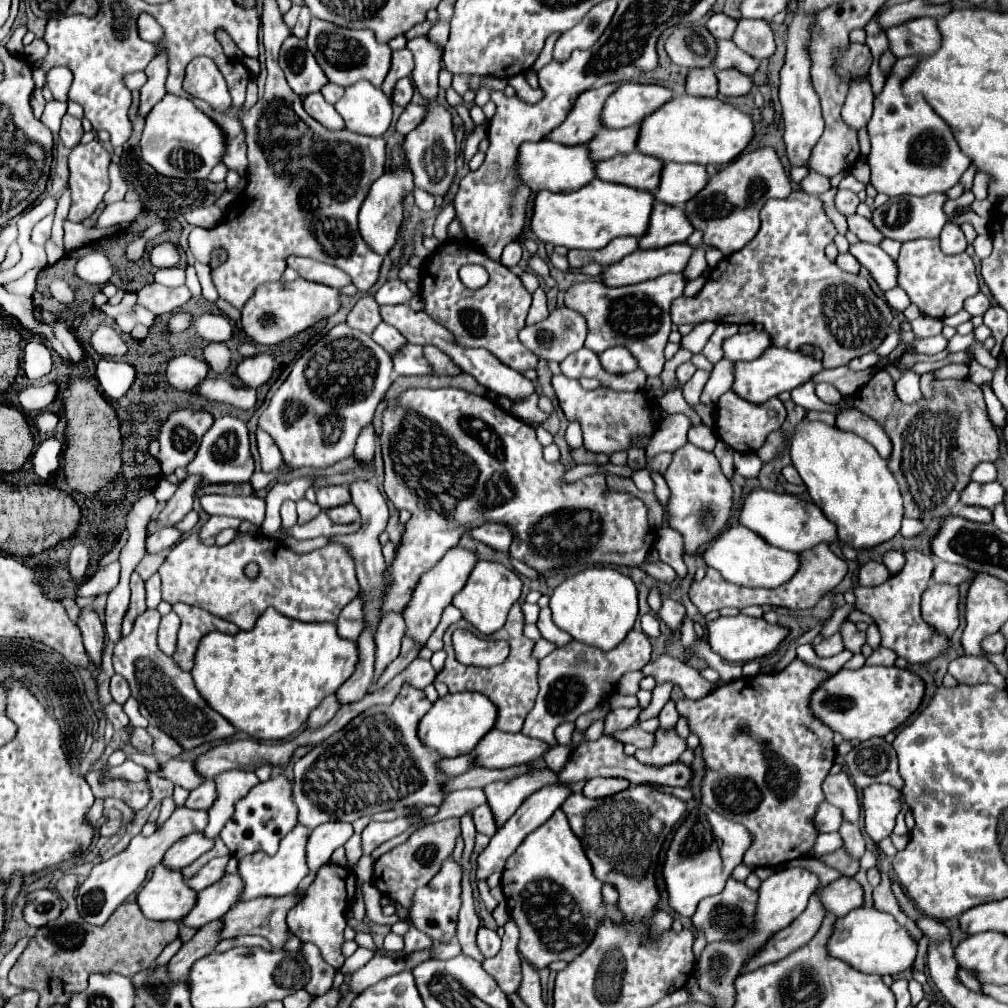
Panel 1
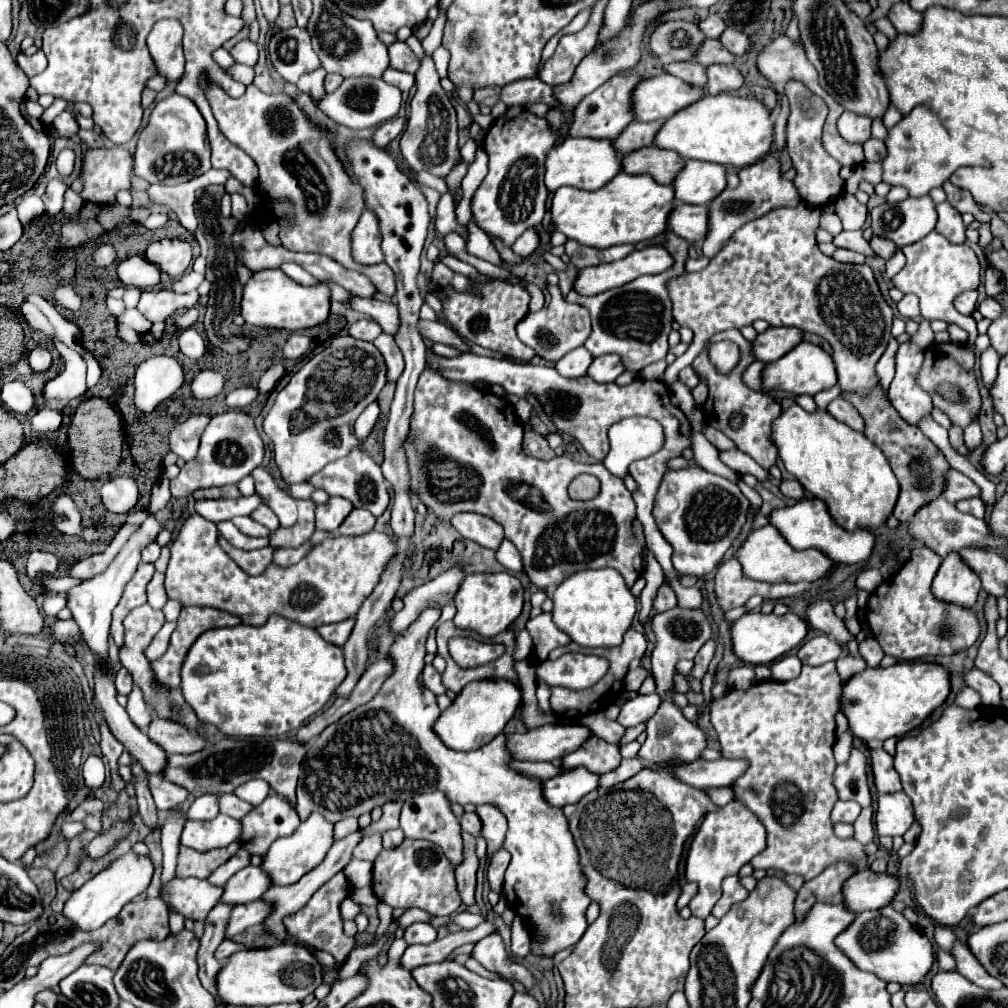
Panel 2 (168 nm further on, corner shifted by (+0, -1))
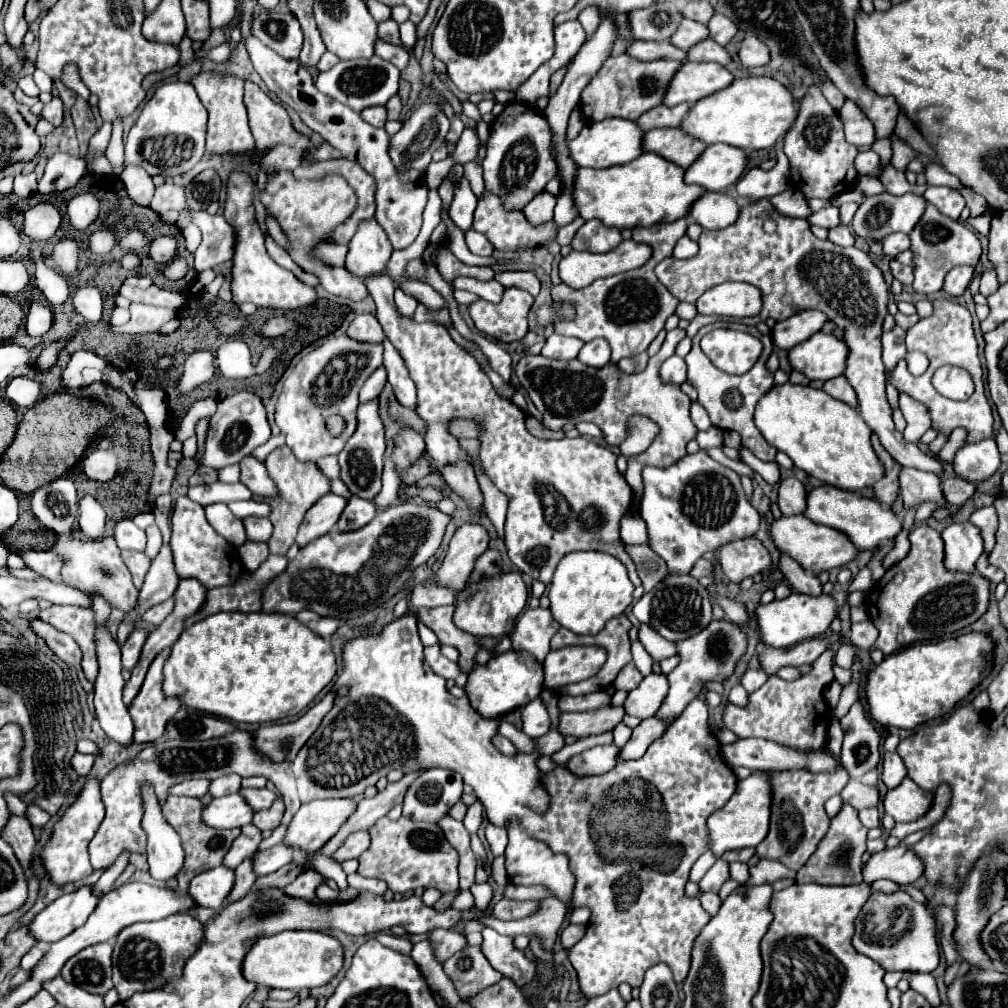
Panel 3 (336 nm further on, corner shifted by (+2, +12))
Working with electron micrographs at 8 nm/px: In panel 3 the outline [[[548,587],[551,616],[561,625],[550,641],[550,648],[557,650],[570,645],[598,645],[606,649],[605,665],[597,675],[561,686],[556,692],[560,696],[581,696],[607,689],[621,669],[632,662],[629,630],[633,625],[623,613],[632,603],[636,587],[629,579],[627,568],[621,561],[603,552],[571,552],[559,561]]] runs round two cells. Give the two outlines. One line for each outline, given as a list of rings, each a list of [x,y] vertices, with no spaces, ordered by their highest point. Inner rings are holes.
[[[598,551],[564,555],[548,587],[551,616],[561,627],[578,635],[597,635],[608,621],[621,616],[632,603],[636,588],[621,561]]]
[[[621,614],[621,616],[608,621],[605,628],[603,628],[601,632],[597,633],[597,635],[578,635],[569,631],[569,629],[565,629],[563,627],[559,628],[558,633],[553,635],[550,641],[550,648],[552,650],[557,650],[570,645],[598,645],[606,649],[606,662],[605,665],[602,666],[602,669],[599,670],[599,673],[597,673],[594,677],[591,677],[588,680],[579,681],[578,683],[570,683],[568,685],[561,686],[561,688],[556,689],[556,692],[560,696],[581,696],[588,693],[595,693],[596,691],[603,691],[612,685],[615,678],[617,678],[617,674],[621,672],[621,669],[623,669],[625,665],[629,664],[629,662],[632,662],[632,642],[629,638],[629,630],[632,627],[633,625],[631,621],[629,621],[628,617]]]

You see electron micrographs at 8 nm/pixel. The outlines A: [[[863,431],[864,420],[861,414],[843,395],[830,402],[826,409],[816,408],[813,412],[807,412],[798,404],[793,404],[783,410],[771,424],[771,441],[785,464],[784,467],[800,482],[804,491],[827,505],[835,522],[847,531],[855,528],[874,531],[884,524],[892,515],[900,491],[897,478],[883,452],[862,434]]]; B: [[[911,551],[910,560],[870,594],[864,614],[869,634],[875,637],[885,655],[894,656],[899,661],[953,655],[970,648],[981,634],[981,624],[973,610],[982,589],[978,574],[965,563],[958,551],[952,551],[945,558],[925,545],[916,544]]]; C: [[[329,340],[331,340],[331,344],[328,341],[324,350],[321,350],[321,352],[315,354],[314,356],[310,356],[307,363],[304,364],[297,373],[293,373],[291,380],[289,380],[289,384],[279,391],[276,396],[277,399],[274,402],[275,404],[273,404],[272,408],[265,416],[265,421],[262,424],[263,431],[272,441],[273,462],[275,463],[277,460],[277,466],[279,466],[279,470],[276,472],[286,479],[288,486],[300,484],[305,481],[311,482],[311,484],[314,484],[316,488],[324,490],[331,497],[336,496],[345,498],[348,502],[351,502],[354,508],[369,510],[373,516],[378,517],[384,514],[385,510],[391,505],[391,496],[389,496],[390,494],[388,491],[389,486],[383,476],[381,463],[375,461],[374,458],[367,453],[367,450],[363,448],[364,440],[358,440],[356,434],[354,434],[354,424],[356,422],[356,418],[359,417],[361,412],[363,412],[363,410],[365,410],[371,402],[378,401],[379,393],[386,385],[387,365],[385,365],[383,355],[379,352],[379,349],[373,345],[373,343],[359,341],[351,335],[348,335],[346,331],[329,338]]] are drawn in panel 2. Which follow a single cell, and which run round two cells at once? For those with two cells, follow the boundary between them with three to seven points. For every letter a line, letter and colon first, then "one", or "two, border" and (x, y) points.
A: two, border (825, 409), (837, 419), (861, 433)
B: two, border (943, 558), (932, 579), (932, 592), (944, 601), (972, 607)
C: two, border (359, 440), (345, 455), (327, 463), (308, 481)

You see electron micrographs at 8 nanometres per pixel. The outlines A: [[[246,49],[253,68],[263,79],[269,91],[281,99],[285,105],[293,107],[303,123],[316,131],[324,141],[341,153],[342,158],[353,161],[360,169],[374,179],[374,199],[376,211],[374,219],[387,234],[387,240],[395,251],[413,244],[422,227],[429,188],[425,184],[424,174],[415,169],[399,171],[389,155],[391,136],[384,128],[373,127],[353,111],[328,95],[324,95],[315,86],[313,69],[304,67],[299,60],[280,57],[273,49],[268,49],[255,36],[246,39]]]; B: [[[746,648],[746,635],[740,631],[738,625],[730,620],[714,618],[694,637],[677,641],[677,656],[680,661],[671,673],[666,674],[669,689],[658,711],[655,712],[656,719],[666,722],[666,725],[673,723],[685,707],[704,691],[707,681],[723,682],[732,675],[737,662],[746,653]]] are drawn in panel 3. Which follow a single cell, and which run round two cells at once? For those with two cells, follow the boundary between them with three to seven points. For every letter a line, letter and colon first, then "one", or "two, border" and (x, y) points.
A: one
B: one

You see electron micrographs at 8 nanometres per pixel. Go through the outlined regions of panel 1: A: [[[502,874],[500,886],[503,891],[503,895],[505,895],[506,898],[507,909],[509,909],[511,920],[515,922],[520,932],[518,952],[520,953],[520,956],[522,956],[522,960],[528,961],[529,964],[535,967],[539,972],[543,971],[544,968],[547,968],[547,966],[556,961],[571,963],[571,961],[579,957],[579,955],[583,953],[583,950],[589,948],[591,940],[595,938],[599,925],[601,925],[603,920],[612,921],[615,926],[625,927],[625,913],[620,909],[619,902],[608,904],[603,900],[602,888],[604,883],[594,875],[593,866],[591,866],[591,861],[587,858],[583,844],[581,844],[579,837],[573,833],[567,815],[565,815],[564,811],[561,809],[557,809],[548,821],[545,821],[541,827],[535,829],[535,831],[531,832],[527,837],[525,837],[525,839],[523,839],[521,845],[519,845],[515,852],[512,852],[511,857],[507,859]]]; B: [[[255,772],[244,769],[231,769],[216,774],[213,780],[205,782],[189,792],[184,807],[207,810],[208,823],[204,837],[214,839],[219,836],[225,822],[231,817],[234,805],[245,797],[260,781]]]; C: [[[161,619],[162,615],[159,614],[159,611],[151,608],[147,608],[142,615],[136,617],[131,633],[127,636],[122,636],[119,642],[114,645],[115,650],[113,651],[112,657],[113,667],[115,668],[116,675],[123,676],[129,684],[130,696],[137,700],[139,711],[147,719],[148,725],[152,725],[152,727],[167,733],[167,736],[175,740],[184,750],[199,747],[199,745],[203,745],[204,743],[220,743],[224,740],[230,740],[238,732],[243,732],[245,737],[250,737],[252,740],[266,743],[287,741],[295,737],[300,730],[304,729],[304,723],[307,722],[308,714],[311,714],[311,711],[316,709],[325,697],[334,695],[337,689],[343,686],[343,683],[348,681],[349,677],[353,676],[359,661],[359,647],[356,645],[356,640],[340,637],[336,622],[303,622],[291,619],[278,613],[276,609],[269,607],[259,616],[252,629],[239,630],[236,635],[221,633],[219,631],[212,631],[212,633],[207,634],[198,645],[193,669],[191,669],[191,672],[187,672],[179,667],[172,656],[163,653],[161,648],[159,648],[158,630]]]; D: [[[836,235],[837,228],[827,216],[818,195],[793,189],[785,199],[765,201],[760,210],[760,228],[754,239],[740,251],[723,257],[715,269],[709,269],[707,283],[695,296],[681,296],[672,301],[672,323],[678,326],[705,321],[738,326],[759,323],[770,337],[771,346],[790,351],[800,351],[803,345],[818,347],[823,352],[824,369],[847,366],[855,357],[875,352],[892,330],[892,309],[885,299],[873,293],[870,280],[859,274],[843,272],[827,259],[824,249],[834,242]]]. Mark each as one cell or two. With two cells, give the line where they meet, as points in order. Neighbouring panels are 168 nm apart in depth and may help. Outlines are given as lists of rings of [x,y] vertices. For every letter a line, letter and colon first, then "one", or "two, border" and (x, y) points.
A: one
B: two, border (212, 780), (215, 785), (215, 797), (208, 810)
C: two, border (190, 672), (194, 685), (204, 700), (238, 731)
D: one

